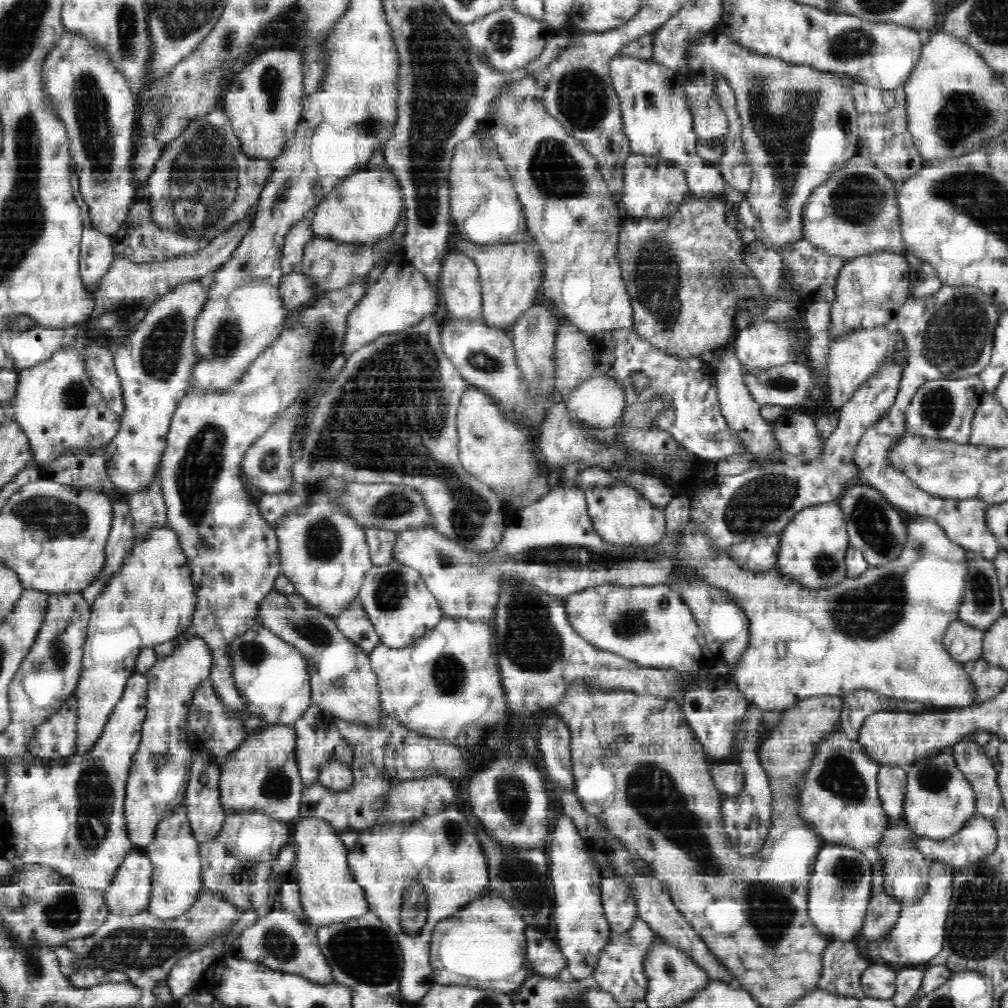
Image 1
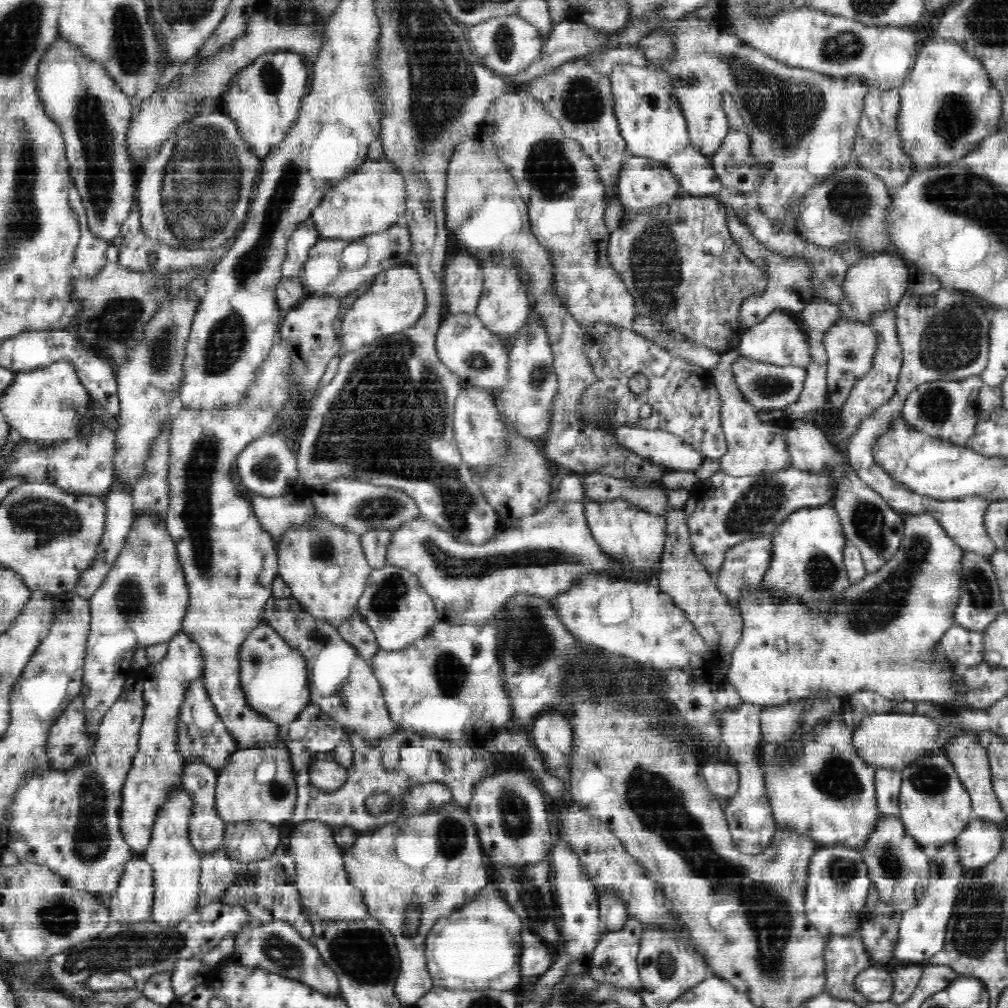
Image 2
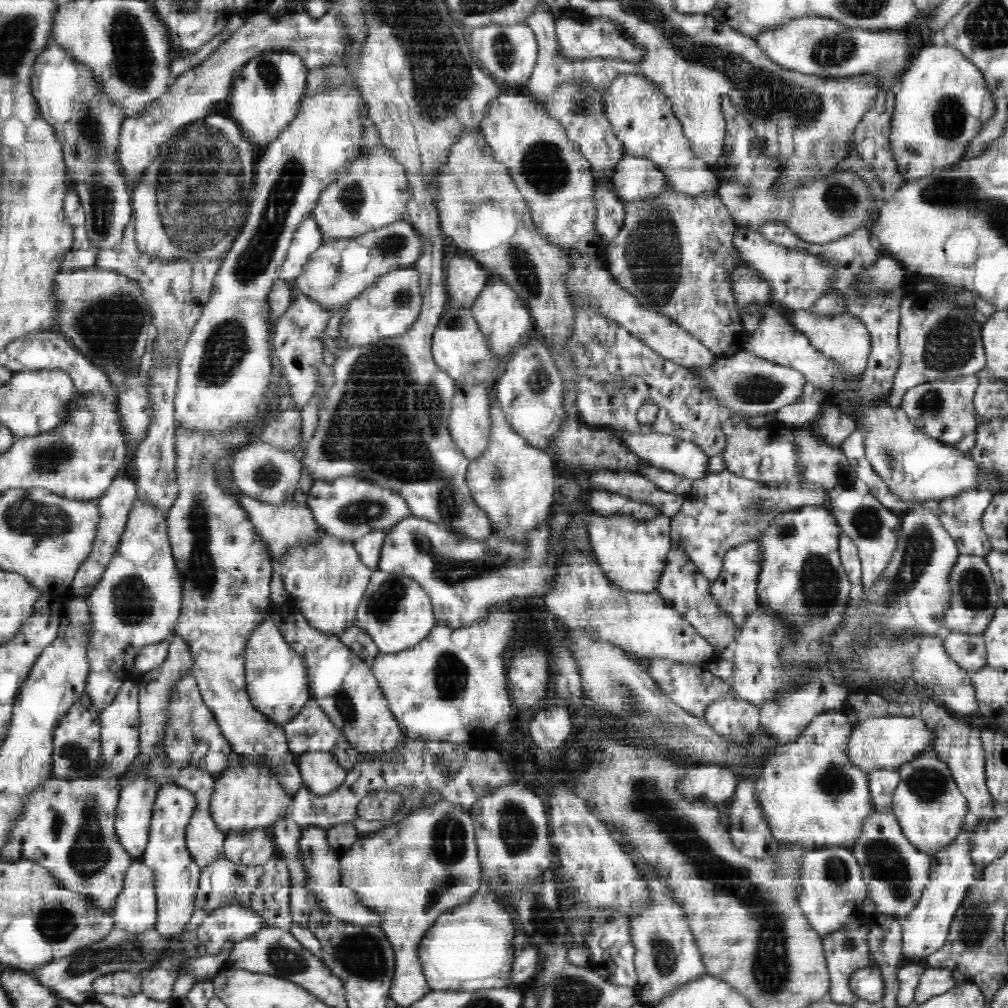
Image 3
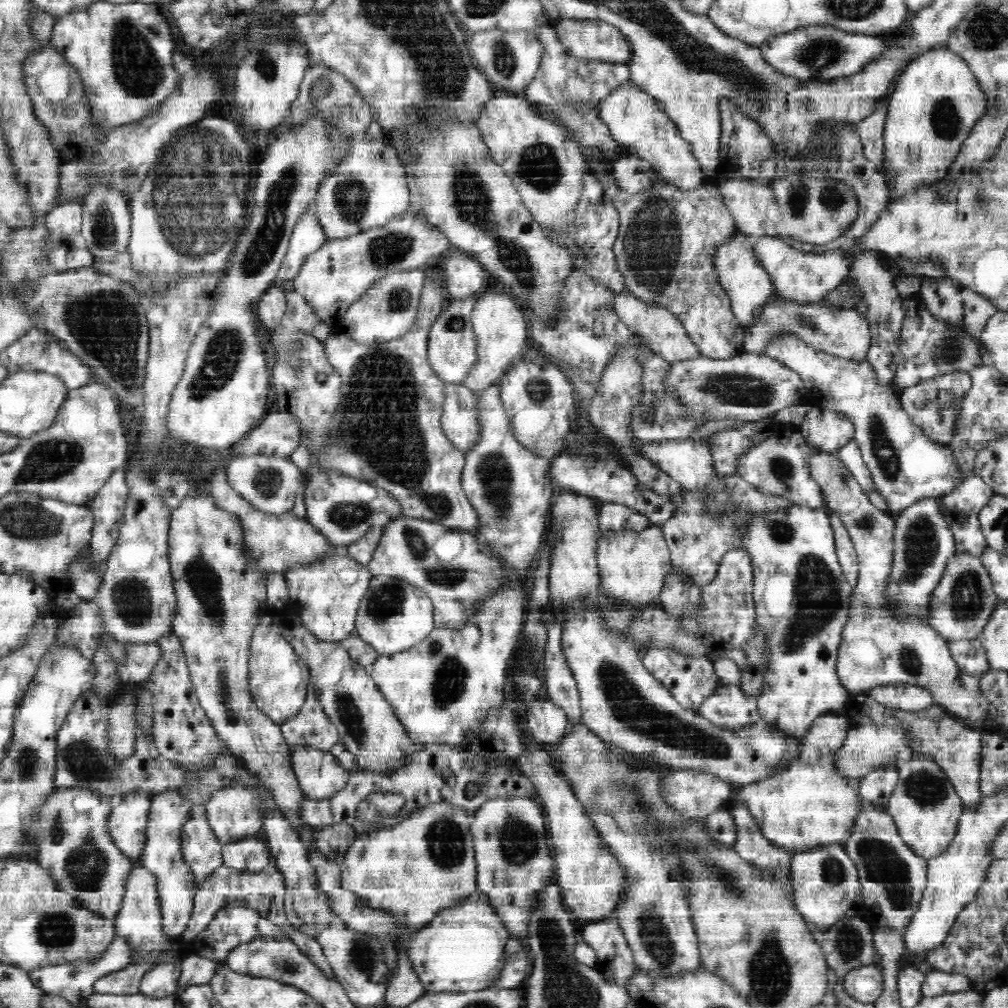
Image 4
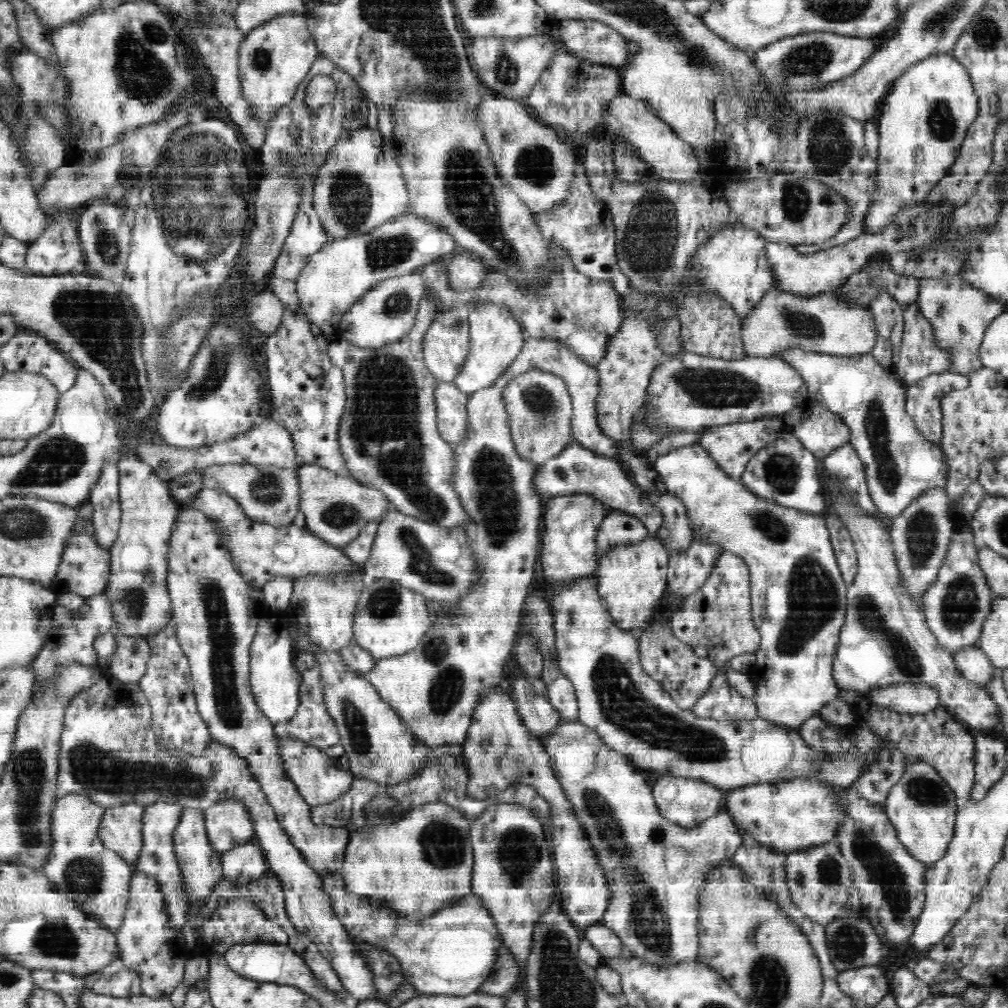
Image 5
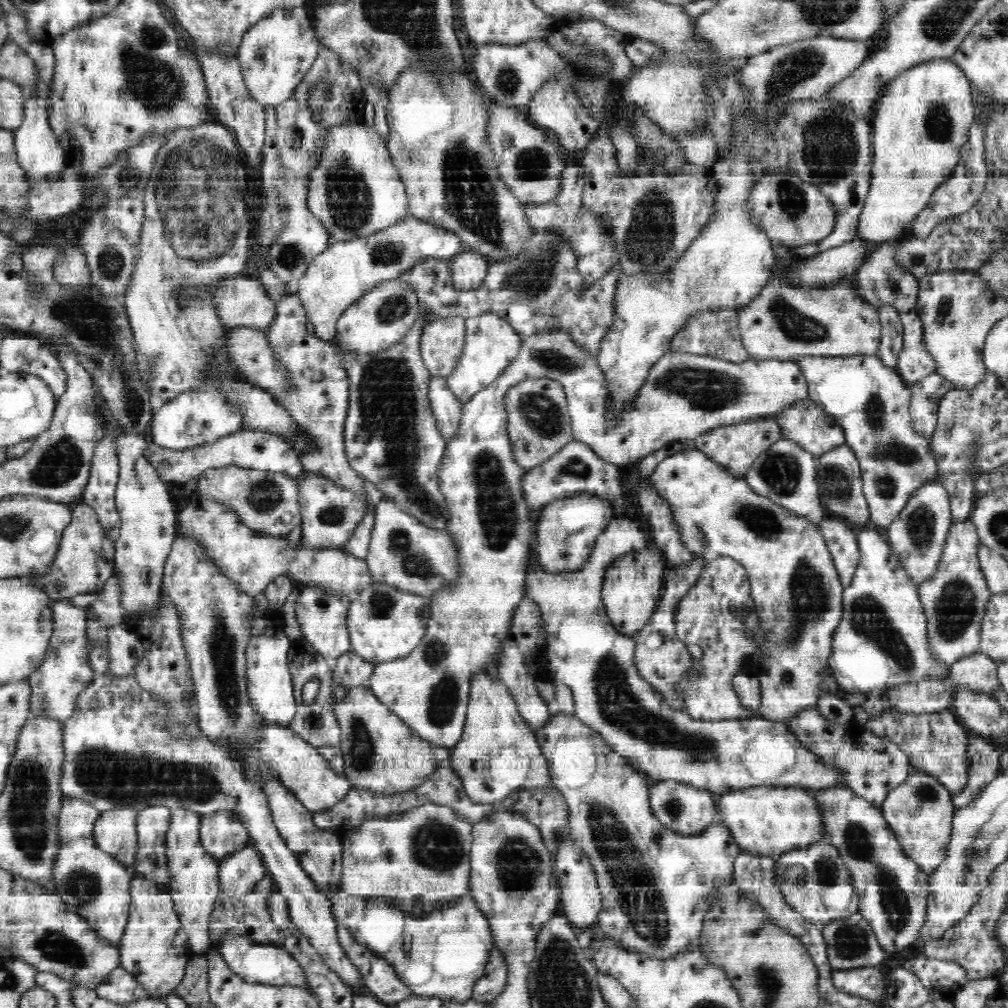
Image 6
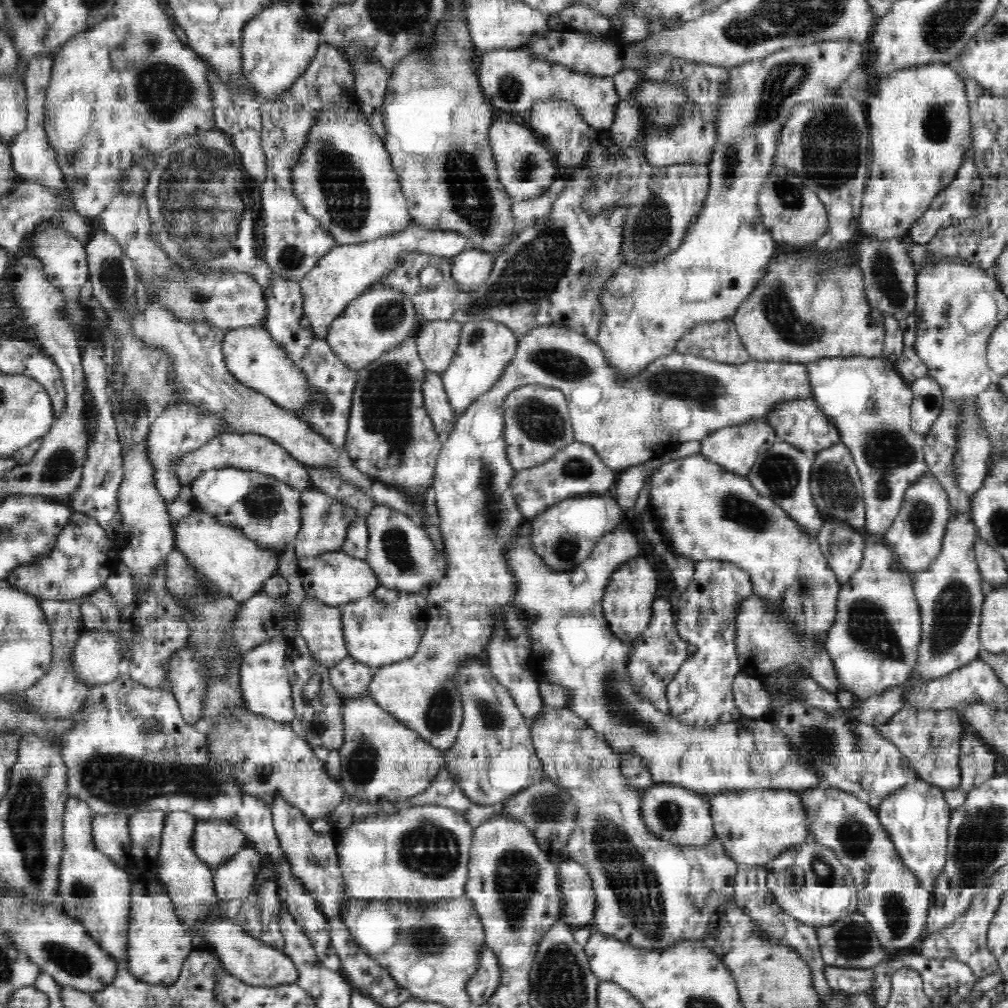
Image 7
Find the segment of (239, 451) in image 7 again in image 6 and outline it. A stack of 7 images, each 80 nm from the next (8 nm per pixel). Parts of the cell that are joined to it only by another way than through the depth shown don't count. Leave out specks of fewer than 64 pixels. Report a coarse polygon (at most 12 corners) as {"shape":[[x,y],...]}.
{"shape":[[242,430],[214,443],[143,454],[166,483],[209,468],[284,472],[298,479],[300,456],[282,436]]}

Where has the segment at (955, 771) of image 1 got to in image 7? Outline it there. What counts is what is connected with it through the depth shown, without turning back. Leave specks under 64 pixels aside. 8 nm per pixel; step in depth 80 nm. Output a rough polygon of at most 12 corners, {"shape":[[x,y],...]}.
{"shape":[[922,778],[876,808],[901,860],[931,892],[953,810]]}

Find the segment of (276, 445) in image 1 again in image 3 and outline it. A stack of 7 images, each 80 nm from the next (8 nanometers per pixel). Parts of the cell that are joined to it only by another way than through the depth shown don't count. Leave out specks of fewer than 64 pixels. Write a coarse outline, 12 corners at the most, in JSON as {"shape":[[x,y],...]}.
{"shape":[[258,440],[229,465],[242,494],[292,499],[302,470],[294,451]]}

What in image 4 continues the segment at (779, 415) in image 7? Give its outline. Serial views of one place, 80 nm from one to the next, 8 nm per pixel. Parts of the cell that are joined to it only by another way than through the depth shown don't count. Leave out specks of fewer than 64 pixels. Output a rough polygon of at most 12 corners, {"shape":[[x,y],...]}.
{"shape":[[811,404],[794,427],[811,448],[838,451],[854,438],[842,412]]}

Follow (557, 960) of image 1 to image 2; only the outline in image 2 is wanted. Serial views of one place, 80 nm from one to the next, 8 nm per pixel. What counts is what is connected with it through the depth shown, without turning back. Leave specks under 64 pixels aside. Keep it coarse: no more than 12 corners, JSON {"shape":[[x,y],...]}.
{"shape":[[522,930],[521,978],[551,968],[556,952]]}

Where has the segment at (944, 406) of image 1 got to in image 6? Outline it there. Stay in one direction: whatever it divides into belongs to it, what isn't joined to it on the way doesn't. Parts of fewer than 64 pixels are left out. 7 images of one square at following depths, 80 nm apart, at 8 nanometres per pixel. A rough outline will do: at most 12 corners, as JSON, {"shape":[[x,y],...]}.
{"shape":[[938,372],[911,390],[914,431],[930,440],[939,402],[954,385]]}

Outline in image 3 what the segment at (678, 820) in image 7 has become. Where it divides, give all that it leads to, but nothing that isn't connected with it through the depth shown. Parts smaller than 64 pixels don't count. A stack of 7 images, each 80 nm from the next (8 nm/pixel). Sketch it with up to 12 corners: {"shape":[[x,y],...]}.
{"shape":[[696,764],[679,792],[719,805],[734,797],[736,772]]}

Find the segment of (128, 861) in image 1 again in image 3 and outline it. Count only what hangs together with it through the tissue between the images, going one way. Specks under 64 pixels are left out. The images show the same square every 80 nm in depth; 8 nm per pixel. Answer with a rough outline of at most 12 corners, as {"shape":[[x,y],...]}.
{"shape":[[127,868],[111,914],[132,934],[156,929],[154,871]]}

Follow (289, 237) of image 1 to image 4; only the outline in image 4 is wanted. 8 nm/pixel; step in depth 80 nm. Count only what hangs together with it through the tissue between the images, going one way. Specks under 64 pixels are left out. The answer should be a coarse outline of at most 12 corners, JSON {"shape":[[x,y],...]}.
{"shape":[[310,204],[292,231],[278,271],[296,278],[327,236]]}

